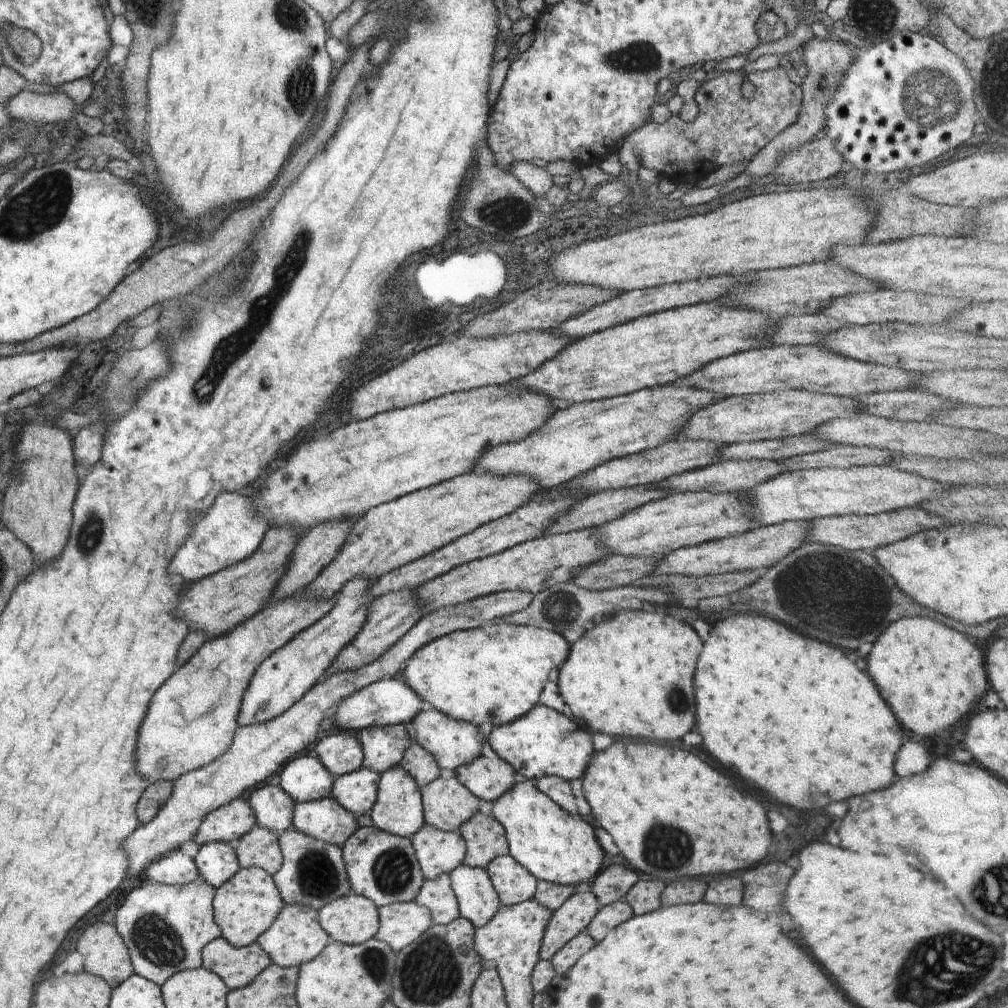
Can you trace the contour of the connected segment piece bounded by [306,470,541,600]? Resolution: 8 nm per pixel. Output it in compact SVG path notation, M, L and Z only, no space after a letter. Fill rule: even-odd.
M476 471L404 494L396 500L382 503L361 517L357 517L347 541L336 558L323 568L308 586L312 598L335 596L349 580L368 578L375 580L400 566L422 558L483 524L494 522L518 507L525 505L540 492L532 476L496 476Z

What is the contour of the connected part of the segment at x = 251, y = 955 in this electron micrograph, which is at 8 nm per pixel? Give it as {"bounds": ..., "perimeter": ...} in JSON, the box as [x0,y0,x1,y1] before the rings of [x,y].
{"bounds":[201,936,271,991],"perimeter":[[[222,936],[206,944],[202,949],[201,957],[202,967],[217,974],[230,991],[248,986],[271,963],[270,957],[257,940],[245,947],[234,947]]]}

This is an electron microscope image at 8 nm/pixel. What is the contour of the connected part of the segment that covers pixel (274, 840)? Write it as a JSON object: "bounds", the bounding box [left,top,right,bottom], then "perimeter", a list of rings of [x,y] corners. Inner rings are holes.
{"bounds":[235,824,283,876],"perimeter":[[[258,824],[236,842],[235,851],[241,868],[260,867],[270,876],[278,872],[283,860],[277,833]]]}

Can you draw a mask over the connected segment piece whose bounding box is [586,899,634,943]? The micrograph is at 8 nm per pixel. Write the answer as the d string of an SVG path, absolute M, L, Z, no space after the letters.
M617 900L616 902L612 902L612 904L601 907L598 914L590 921L586 932L596 943L600 942L616 926L622 924L622 922L626 922L633 915L632 907L626 900Z

